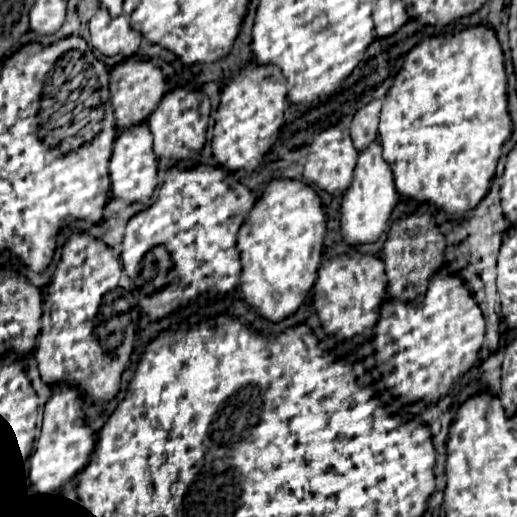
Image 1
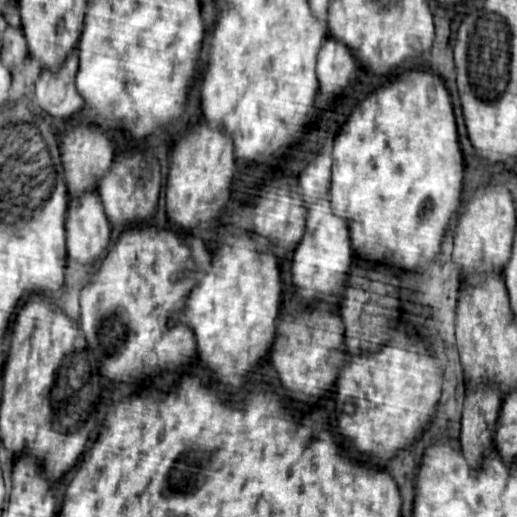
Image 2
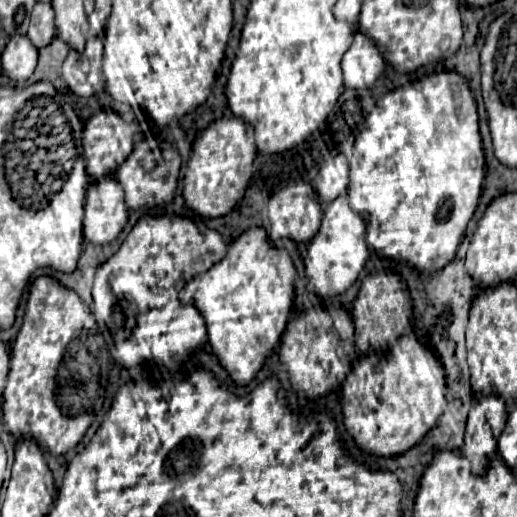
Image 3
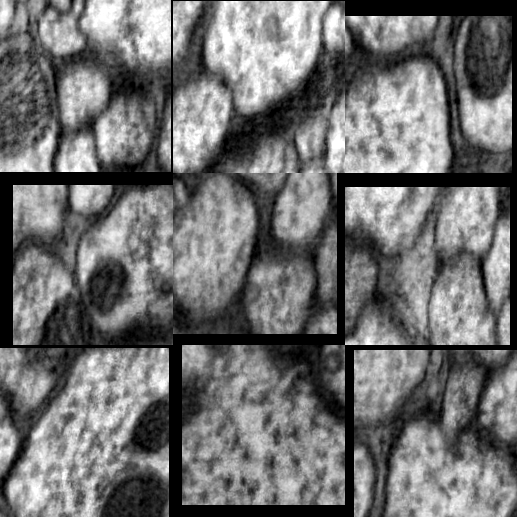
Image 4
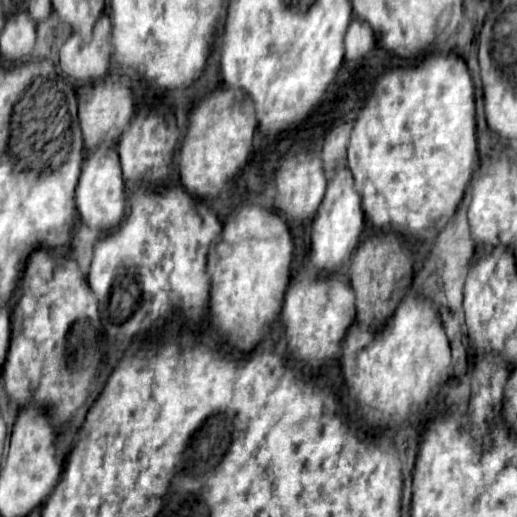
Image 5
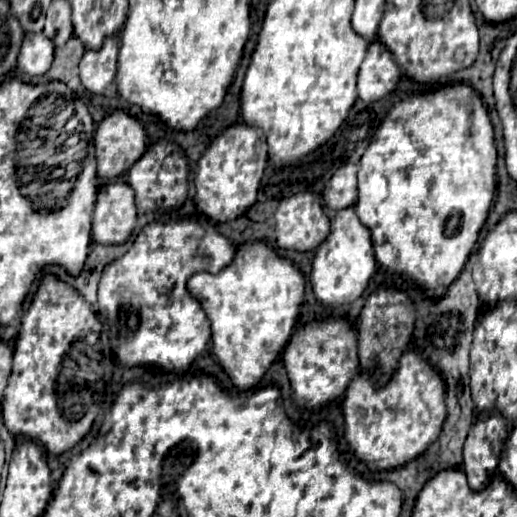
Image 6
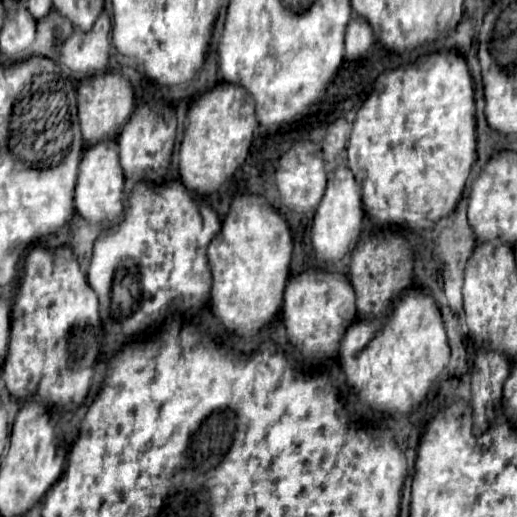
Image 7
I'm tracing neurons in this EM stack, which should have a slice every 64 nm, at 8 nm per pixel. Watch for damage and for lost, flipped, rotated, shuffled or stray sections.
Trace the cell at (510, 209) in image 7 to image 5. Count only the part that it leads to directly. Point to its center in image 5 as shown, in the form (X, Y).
(498, 209)

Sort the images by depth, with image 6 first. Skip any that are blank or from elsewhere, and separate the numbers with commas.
6, 3, 2, 4, 1, 5, 7

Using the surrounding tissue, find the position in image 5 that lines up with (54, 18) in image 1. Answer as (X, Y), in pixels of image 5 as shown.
(24, 47)

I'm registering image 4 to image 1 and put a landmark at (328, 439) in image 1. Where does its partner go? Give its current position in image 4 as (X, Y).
(269, 431)

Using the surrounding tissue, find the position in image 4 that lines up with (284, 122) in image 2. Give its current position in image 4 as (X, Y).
(285, 85)

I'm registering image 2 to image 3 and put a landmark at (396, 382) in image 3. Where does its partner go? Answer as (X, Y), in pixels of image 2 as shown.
(389, 387)

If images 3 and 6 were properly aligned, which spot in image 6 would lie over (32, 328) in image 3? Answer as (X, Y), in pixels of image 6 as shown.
(36, 320)

